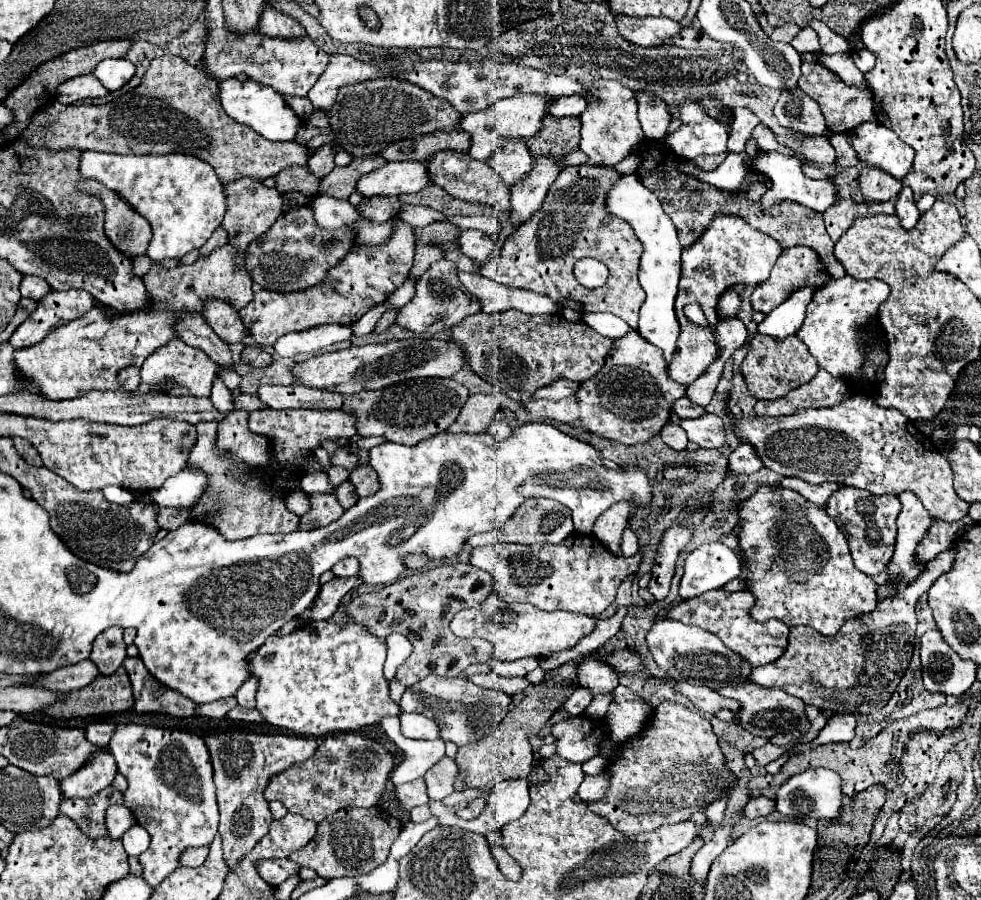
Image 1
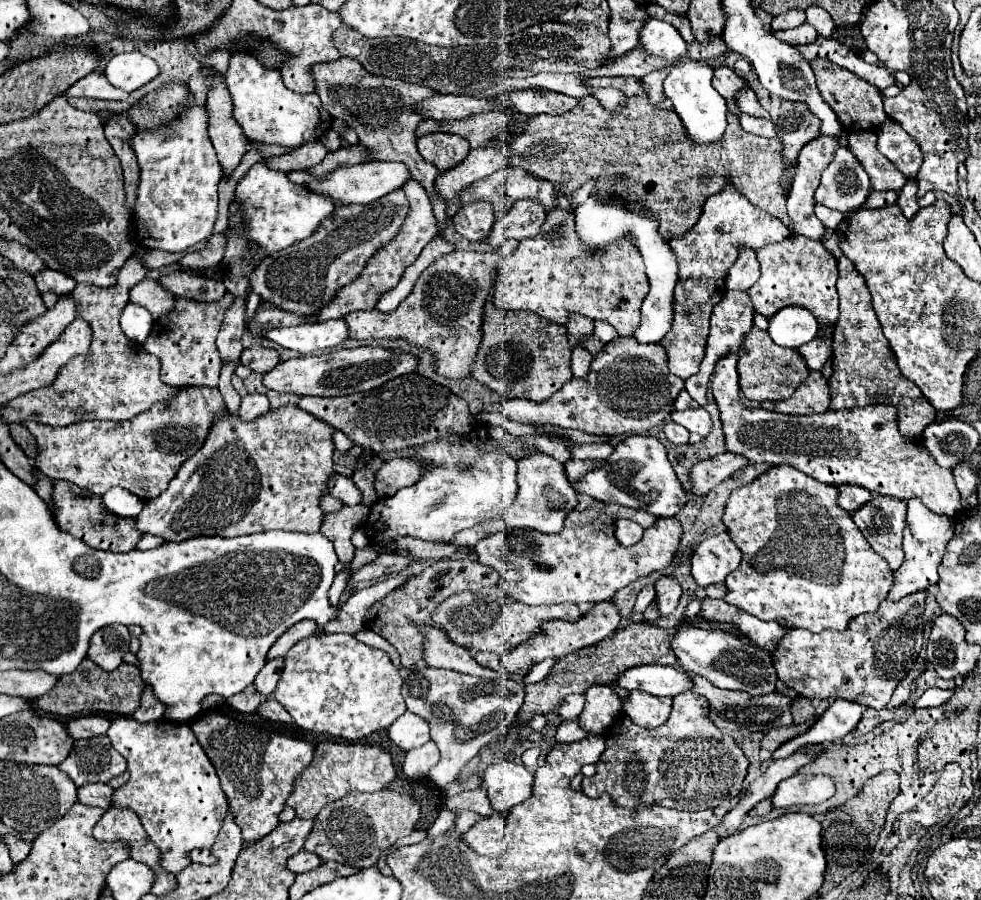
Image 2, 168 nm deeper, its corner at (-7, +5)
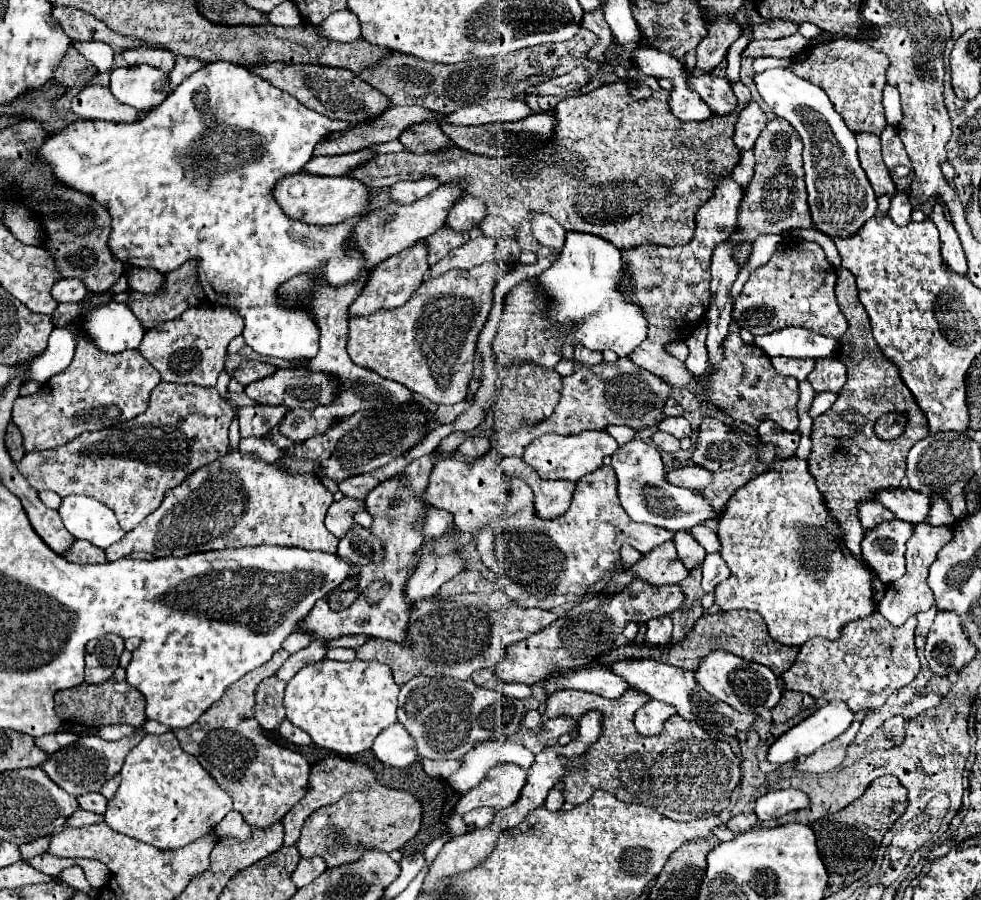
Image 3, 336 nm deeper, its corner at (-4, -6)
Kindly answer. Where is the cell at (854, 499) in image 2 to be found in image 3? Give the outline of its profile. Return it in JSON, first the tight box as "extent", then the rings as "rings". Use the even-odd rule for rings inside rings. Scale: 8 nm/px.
{"extent":[857,500,895,530],"rings":[[[869,500],[869,502],[863,502],[859,504],[857,508],[857,516],[859,516],[859,522],[861,526],[867,530],[867,528],[873,528],[885,520],[893,520],[895,514],[891,514],[883,504],[875,502],[875,500]]]}

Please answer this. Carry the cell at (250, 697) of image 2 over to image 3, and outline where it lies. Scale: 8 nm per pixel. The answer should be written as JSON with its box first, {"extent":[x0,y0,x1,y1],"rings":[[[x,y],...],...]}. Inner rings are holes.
{"extent":[255,678,285,730],"rings":[[[277,678],[263,680],[255,690],[255,720],[265,730],[273,730],[285,718],[283,690],[285,690],[285,682]]]}

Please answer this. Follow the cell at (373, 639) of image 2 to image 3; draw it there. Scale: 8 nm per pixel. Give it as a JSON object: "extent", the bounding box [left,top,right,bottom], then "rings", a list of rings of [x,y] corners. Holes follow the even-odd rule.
{"extent":[326,648,356,661],"rings":[[[332,648],[328,650],[326,657],[332,660],[351,661],[356,658],[356,653],[352,648]]]}

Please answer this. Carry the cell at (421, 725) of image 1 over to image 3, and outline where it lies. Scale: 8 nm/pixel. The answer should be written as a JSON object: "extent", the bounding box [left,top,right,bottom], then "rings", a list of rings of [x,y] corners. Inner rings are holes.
{"extent":[373,722,419,768],"rings":[[[399,722],[391,724],[375,738],[373,752],[383,764],[397,768],[411,766],[419,760],[419,754],[415,752],[415,740],[411,740],[411,734]]]}

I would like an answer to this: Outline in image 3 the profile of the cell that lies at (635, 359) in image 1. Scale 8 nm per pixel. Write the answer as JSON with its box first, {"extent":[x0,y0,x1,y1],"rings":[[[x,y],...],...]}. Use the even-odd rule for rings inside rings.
{"extent":[491,358,671,456],"rings":[[[619,358],[617,362],[601,362],[595,366],[575,364],[575,372],[563,378],[561,400],[547,420],[517,428],[511,432],[511,436],[491,436],[491,446],[497,448],[503,456],[521,456],[531,440],[547,432],[577,434],[583,430],[607,430],[611,424],[623,424],[639,432],[659,424],[659,420],[665,418],[663,408],[671,396],[671,390],[671,386],[667,386],[661,378],[647,372],[645,368],[639,368],[631,358]]]}

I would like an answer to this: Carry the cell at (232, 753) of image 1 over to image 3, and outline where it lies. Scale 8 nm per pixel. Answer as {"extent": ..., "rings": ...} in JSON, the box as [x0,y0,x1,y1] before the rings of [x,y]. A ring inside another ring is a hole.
{"extent":[173,648,309,830],"rings":[[[281,648],[267,664],[263,664],[263,668],[257,668],[255,672],[243,676],[243,680],[235,682],[191,728],[173,730],[181,748],[193,754],[231,796],[233,808],[243,814],[245,822],[261,830],[281,822],[307,792],[309,762],[299,752],[273,744],[261,734],[261,726],[253,720],[253,692],[257,684],[273,676],[287,658],[289,652]]]}

